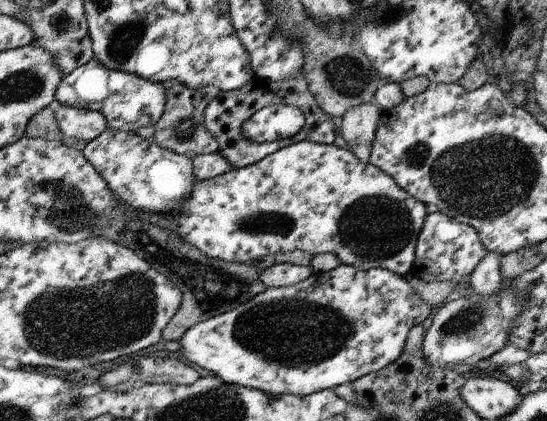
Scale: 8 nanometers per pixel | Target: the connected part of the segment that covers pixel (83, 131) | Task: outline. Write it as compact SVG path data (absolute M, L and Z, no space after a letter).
M55 104L56 119L65 137L92 141L109 126L103 113Z

